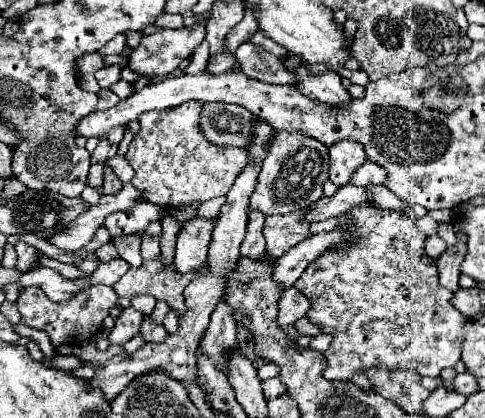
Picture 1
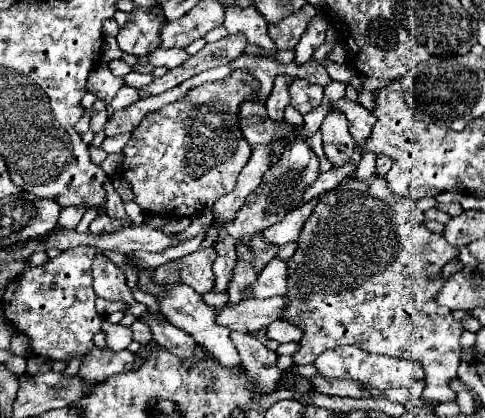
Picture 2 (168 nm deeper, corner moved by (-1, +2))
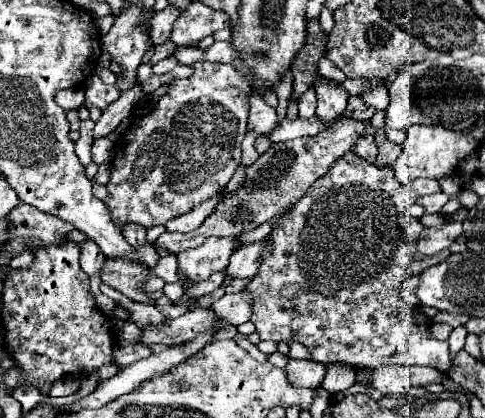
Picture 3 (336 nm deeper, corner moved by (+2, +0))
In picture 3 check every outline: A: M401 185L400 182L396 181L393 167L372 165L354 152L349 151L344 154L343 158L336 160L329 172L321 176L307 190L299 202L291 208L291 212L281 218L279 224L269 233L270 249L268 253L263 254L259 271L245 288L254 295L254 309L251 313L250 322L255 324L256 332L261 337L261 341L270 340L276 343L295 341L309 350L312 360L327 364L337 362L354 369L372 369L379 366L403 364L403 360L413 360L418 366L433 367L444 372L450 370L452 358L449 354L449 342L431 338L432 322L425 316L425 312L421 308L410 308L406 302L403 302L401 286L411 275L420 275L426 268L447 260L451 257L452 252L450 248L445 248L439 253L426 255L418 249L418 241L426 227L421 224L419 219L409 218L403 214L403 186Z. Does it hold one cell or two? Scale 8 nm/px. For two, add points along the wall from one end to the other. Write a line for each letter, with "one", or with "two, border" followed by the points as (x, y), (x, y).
A: one

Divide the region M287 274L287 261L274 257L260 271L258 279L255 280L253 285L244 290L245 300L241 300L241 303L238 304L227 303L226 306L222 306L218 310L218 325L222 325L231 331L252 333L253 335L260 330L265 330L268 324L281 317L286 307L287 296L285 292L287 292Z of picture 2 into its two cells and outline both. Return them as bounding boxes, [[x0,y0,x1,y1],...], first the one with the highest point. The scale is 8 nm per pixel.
[[244,257,288,300],[217,296,287,333]]

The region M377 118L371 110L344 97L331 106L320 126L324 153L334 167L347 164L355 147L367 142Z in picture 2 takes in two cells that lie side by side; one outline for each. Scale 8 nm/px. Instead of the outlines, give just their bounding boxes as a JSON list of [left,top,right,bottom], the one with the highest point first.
[[331,97,377,149],[320,111,355,167]]

